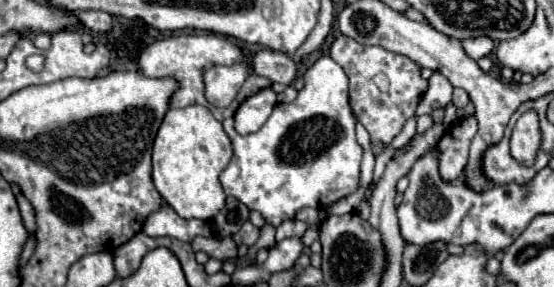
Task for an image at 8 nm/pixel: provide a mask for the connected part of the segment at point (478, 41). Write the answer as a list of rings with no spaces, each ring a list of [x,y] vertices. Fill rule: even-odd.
[[[485,35],[463,41],[463,49],[467,51],[467,55],[469,55],[471,59],[481,59],[481,57],[489,55],[489,53],[493,51],[493,47],[495,47],[493,39],[491,39],[491,37],[485,37]]]

